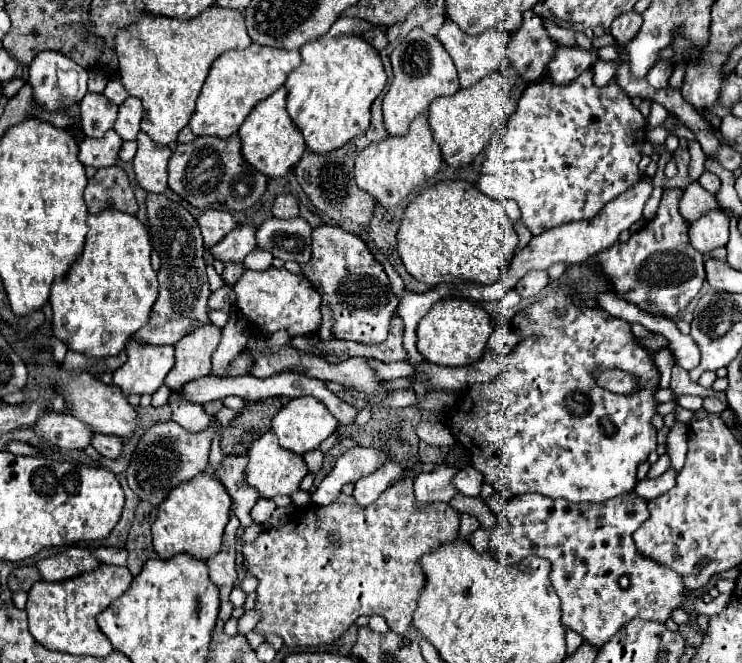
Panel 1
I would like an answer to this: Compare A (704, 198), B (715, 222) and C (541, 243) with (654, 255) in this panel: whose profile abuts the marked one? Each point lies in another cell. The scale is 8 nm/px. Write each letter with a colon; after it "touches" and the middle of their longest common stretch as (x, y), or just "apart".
A: touches (679, 209)
B: touches (690, 242)
C: touches (605, 249)

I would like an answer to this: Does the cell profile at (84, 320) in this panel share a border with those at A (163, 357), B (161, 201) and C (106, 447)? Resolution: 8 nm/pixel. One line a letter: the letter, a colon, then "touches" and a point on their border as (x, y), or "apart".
A: touches (126, 341)
B: touches (152, 306)
C: apart

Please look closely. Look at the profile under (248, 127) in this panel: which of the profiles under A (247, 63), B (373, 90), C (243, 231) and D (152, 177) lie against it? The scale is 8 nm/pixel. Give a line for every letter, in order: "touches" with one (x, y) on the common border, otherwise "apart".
A: touches (255, 106)
B: touches (292, 118)
C: apart
D: apart

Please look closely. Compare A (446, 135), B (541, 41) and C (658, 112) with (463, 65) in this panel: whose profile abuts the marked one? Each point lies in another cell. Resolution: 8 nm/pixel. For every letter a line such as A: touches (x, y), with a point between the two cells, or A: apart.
A: touches (483, 77)
B: touches (506, 51)
C: apart

